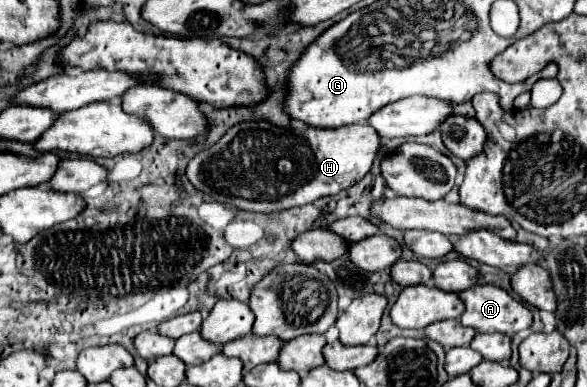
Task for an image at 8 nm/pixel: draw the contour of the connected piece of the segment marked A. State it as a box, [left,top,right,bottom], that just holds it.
[460,283,532,335]

